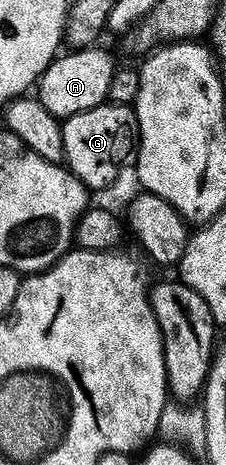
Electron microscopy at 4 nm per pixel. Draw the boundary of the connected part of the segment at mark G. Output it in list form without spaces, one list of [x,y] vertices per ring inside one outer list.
[[[132,104],[129,105],[96,105],[91,111],[79,111],[79,115],[71,115],[61,121],[61,134],[63,135],[63,161],[68,170],[80,181],[80,184],[87,190],[105,189],[121,173],[125,164],[134,160],[139,134],[137,131],[137,111]]]

